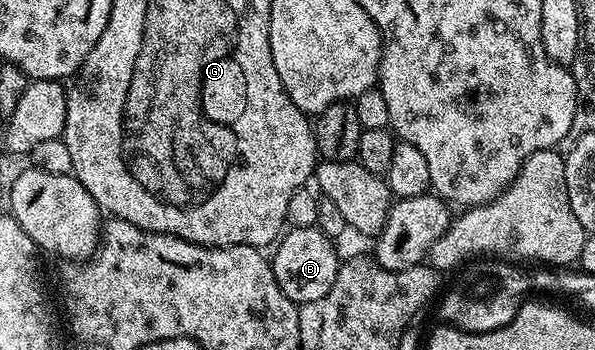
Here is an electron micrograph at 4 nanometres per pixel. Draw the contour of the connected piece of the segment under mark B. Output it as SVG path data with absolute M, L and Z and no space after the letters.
M316 227L291 228L281 234L273 250L274 257L272 253L272 264L276 283L280 283L280 291L284 291L284 295L288 295L288 299L292 299L295 305L305 307L313 301L314 304L320 303L328 295L332 283L336 283L340 256L334 250L334 245L335 242L325 237Z

